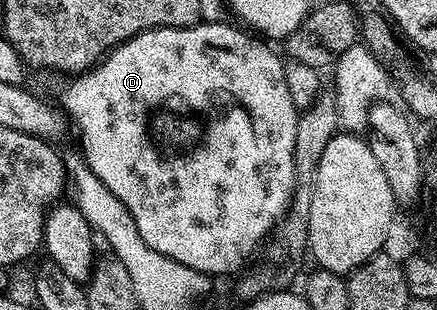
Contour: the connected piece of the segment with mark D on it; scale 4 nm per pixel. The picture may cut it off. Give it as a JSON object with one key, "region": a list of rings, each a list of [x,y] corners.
{"region":[[[202,21],[197,23],[194,27],[153,27],[149,31],[141,31],[135,37],[131,37],[127,42],[120,43],[118,47],[116,47],[114,51],[109,52],[100,63],[96,63],[95,66],[89,68],[87,71],[74,74],[72,78],[70,78],[73,80],[61,91],[61,107],[69,114],[69,119],[73,122],[74,129],[77,130],[77,139],[81,142],[81,155],[85,158],[84,166],[98,182],[103,184],[105,188],[129,210],[135,223],[135,229],[139,231],[139,237],[141,237],[151,249],[155,249],[155,253],[163,253],[163,257],[171,257],[171,261],[179,261],[183,265],[187,265],[187,269],[195,269],[199,273],[203,273],[210,277],[233,274],[233,276],[236,276],[238,273],[246,270],[245,262],[256,253],[257,246],[272,233],[273,226],[275,226],[277,222],[280,224],[282,220],[290,214],[293,205],[293,196],[299,186],[297,182],[297,170],[295,169],[295,129],[297,128],[299,109],[291,101],[291,93],[287,93],[287,77],[285,76],[285,63],[283,62],[282,56],[280,54],[277,56],[276,53],[269,48],[272,46],[270,46],[268,42],[254,37],[248,30],[238,29],[236,26],[233,26],[234,28],[228,27],[227,24],[221,22],[222,21]]]}

